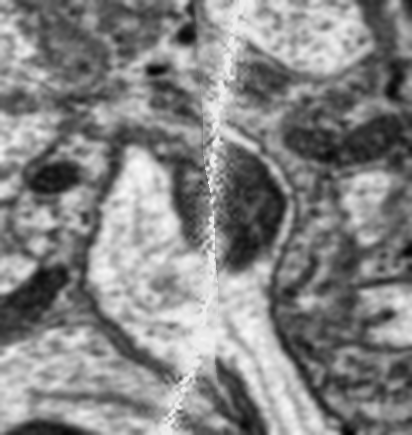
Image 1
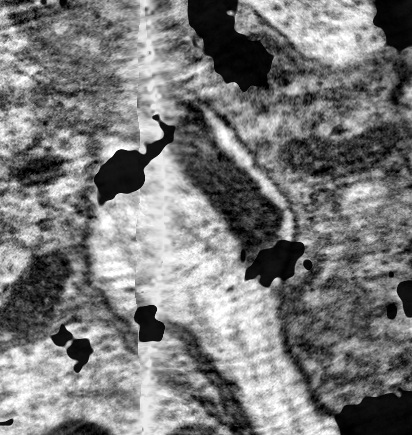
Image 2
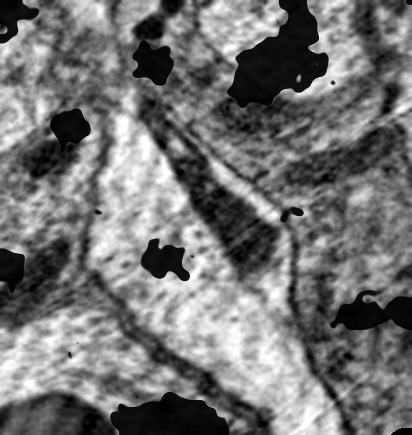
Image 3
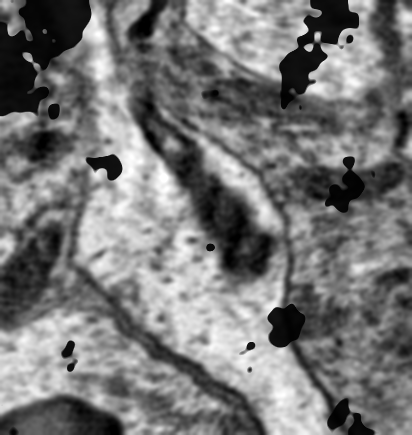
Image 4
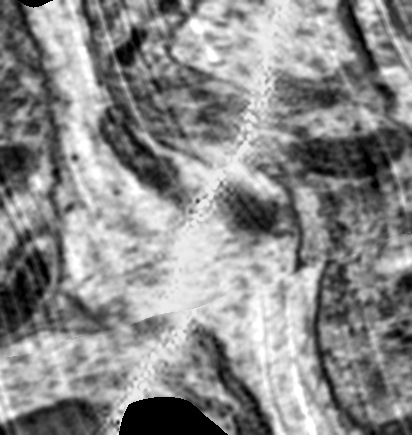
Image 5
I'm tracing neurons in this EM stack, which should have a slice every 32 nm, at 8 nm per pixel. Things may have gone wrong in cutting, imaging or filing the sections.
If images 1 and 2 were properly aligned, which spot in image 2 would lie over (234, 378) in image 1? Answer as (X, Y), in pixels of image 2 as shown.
(226, 381)

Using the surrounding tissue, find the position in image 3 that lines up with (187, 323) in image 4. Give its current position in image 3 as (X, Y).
(192, 322)

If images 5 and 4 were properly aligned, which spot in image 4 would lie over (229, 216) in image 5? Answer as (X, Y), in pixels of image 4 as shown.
(223, 251)

